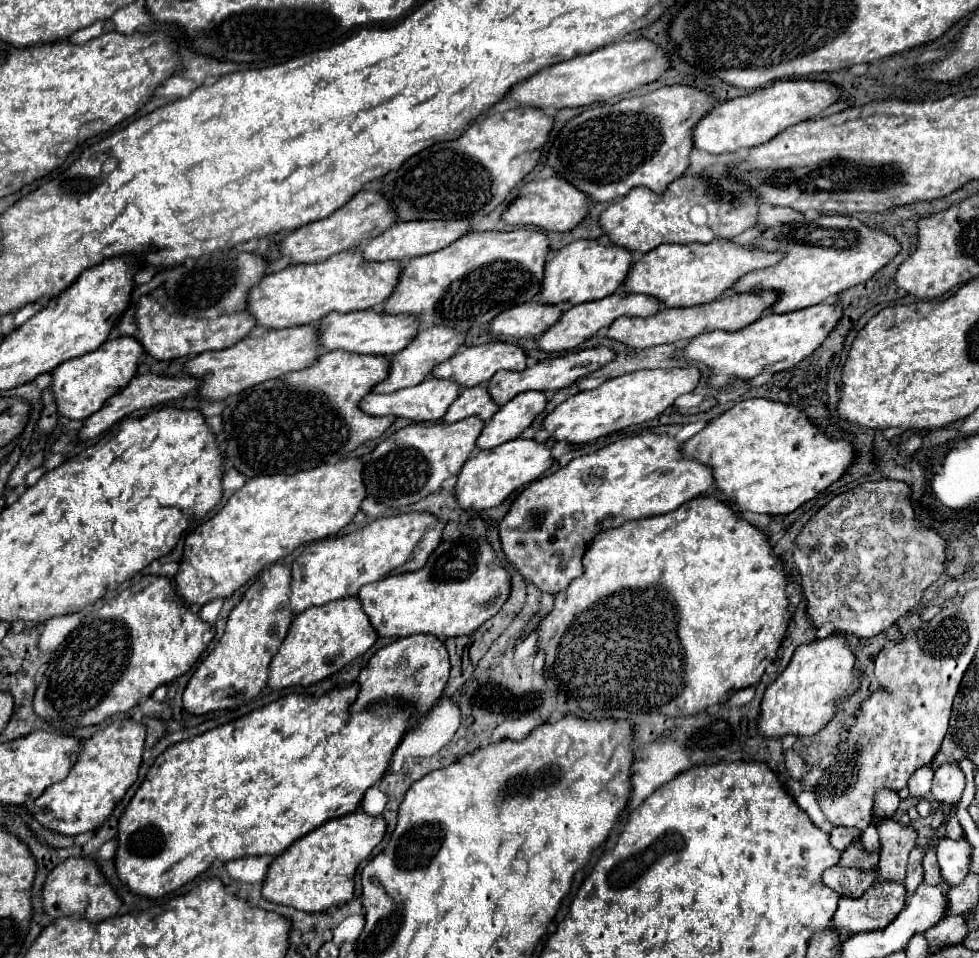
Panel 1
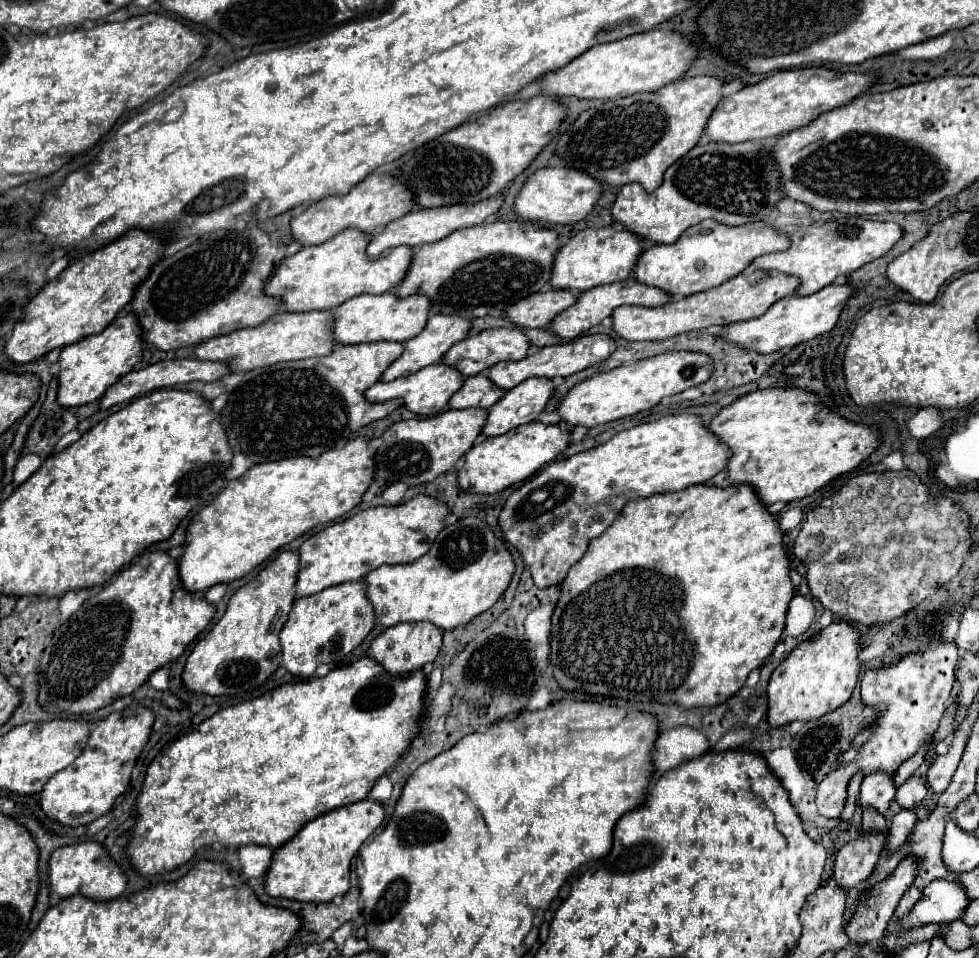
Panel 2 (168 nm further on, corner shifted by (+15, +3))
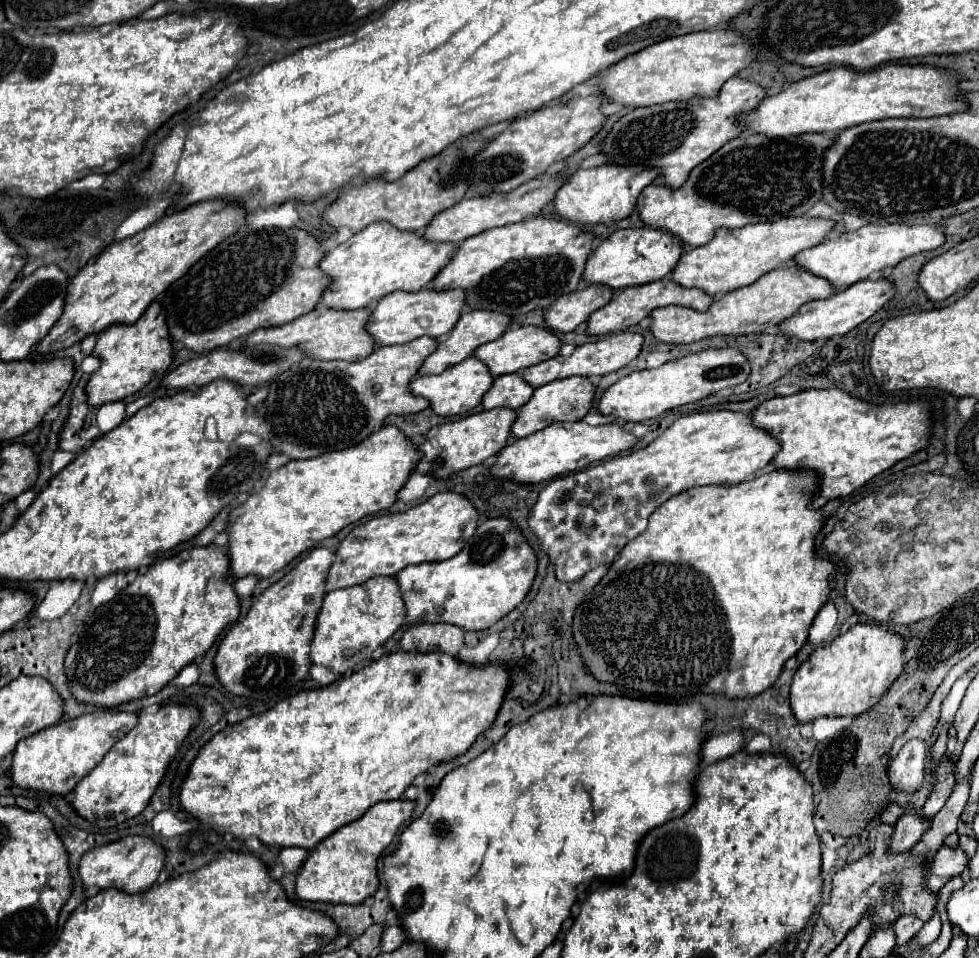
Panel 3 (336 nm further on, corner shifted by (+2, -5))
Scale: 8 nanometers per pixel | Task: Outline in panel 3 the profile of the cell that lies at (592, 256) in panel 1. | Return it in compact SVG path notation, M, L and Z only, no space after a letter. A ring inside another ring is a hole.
M656 228L616 230L612 236L602 240L598 248L590 252L582 280L586 284L604 284L610 286L612 290L656 282L668 276L668 272L672 272L680 254L682 254L682 244L678 242L678 238L670 236L664 230Z

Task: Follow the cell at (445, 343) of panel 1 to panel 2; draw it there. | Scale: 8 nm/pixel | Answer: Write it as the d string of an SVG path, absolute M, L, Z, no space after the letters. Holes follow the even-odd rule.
M437 314L437 316L429 318L429 322L427 322L427 326L423 328L423 332L405 342L405 350L403 350L401 358L397 358L397 360L385 370L385 374L381 376L381 380L383 380L383 382L389 382L389 380L395 380L395 378L413 374L413 372L417 372L417 370L421 370L421 368L425 368L425 366L429 366L429 364L439 362L439 360L445 356L445 352L447 352L455 342L465 340L465 338L469 336L469 332L471 332L471 320L467 320L467 318L449 316L449 314Z

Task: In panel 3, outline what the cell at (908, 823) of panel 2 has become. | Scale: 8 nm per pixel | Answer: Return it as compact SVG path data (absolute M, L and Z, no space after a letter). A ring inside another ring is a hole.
M940 764L938 770L936 770L934 790L932 790L930 798L926 800L924 808L920 810L920 816L926 818L926 820L932 820L940 812L944 802L948 800L952 788L954 788L954 770L952 770L950 764Z

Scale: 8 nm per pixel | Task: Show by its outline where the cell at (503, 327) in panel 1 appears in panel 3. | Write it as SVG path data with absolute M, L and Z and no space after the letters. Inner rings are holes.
M586 286L584 290L558 298L558 302L544 312L544 322L556 334L572 332L576 326L586 322L594 310L608 304L610 298L612 292L606 286Z

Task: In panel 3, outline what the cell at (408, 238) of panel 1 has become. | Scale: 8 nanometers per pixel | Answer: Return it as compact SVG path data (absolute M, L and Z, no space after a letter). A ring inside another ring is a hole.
M544 174L540 178L534 178L526 184L522 184L518 190L512 190L510 194L490 194L486 198L462 198L462 202L446 208L436 218L432 218L432 222L424 228L422 238L434 240L434 242L458 244L470 236L476 236L478 232L514 224L514 222L524 220L526 216L536 216L542 210L542 206L552 202L554 190L558 190L560 184L562 184L562 180L556 174Z

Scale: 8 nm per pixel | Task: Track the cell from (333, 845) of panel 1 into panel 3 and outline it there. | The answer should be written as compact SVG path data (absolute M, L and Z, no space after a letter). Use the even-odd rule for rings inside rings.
M390 800L378 802L366 814L324 838L304 860L296 876L296 896L310 902L332 902L332 904L360 904L364 898L376 892L376 860L380 852L394 840L402 822L410 818L414 802Z

